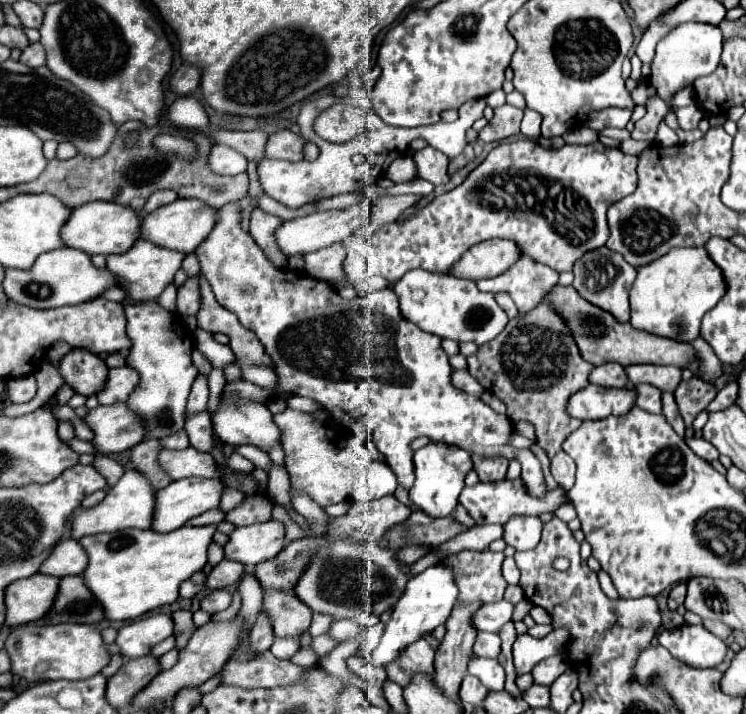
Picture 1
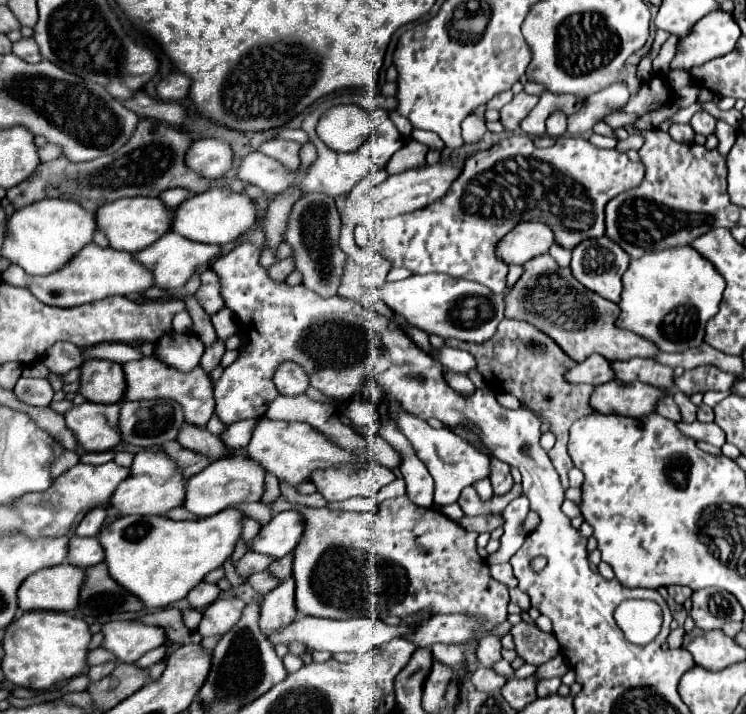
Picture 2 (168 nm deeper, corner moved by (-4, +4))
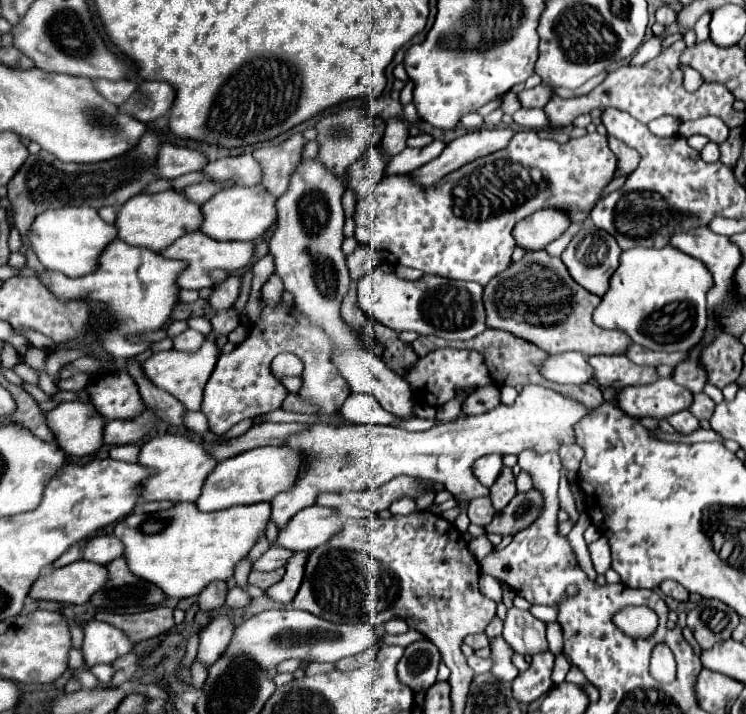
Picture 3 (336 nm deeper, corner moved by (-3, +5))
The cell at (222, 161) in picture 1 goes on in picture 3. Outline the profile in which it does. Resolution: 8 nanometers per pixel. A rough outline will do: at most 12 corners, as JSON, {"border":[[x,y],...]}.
{"border":[[163,143],[159,179],[201,171],[207,157],[195,149]]}

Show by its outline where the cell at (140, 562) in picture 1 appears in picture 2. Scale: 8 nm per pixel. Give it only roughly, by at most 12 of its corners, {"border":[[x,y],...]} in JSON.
{"border":[[124,516],[98,540],[144,608],[186,598],[224,564],[242,516]]}

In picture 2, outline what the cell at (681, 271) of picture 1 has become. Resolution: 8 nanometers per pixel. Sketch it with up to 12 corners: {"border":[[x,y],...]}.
{"border":[[692,246],[632,260],[616,324],[662,352],[704,342],[726,286]]}

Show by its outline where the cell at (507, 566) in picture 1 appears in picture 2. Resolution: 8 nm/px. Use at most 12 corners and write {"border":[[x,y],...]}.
{"border":[[492,564],[490,574],[494,580],[514,588],[518,580],[514,578],[512,566]]}

